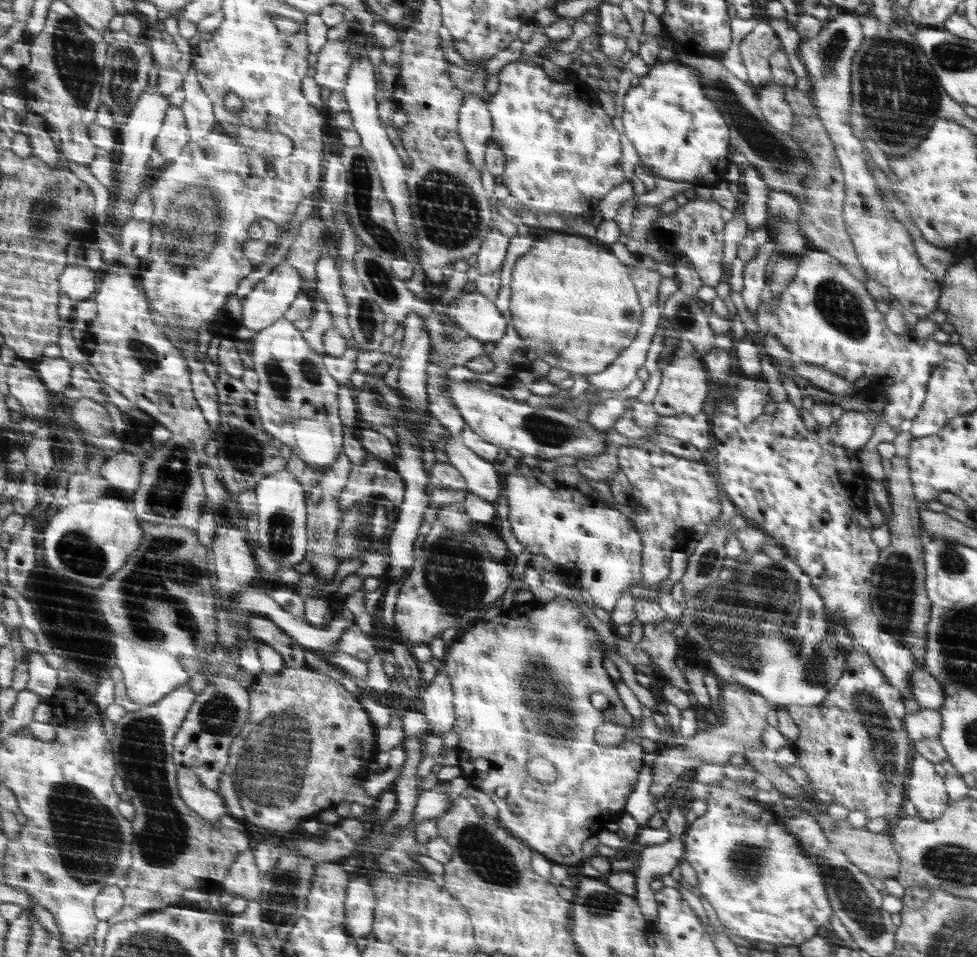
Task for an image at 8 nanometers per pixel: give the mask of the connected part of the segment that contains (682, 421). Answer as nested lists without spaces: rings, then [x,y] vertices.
[[[659,416],[655,424],[656,432],[690,442],[698,450],[708,449],[712,444],[712,434],[708,428],[708,416]]]

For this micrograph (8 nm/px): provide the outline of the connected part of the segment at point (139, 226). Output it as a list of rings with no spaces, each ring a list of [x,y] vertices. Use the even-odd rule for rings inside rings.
[[[132,219],[121,229],[123,248],[134,256],[146,259],[152,253],[155,228],[150,221]]]

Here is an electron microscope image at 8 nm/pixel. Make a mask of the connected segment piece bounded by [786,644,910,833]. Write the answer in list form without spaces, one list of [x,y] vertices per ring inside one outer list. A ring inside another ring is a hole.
[[[858,644],[846,653],[846,665],[842,676],[830,691],[830,696],[815,706],[789,705],[786,708],[790,718],[798,727],[798,740],[792,747],[797,756],[797,766],[804,769],[808,776],[809,790],[822,792],[826,790],[831,802],[838,802],[850,812],[862,812],[868,818],[886,818],[889,820],[887,832],[891,830],[891,820],[898,820],[904,802],[906,790],[906,768],[908,768],[908,752],[910,740],[904,730],[904,722],[900,718],[906,716],[902,693],[898,692],[880,672],[871,657]]]

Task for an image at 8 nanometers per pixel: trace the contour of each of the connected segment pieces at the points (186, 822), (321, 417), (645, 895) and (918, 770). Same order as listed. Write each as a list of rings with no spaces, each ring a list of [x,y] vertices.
[[[185,684],[178,688],[178,690],[175,690],[172,694],[166,696],[166,698],[159,700],[155,705],[152,705],[149,708],[141,708],[139,711],[129,712],[120,723],[116,724],[114,742],[116,760],[119,764],[119,776],[121,776],[125,781],[127,794],[131,796],[129,800],[131,800],[135,804],[135,807],[138,808],[138,815],[136,815],[136,818],[133,820],[133,825],[136,831],[135,850],[133,851],[134,862],[131,868],[132,872],[130,872],[130,876],[127,876],[124,887],[125,897],[128,902],[126,902],[126,908],[122,910],[122,914],[120,914],[120,916],[114,916],[114,918],[110,920],[110,922],[112,922],[111,925],[120,924],[120,922],[124,922],[124,920],[136,920],[136,918],[144,916],[144,914],[150,912],[150,910],[164,910],[164,908],[168,908],[168,906],[174,906],[174,904],[182,902],[182,900],[186,902],[184,899],[184,892],[186,892],[186,890],[201,889],[208,892],[213,891],[214,884],[224,884],[226,879],[233,877],[237,856],[240,852],[244,852],[251,848],[251,839],[248,833],[243,833],[234,828],[228,828],[228,826],[223,826],[221,823],[214,826],[209,819],[205,819],[199,812],[192,810],[181,795],[179,787],[180,768],[175,763],[175,741],[176,736],[180,733],[180,729],[183,728],[184,722],[188,718],[198,695],[199,694],[189,684]]]
[[[278,320],[276,324],[263,328],[252,342],[254,370],[260,376],[260,386],[256,391],[256,396],[260,396],[260,416],[264,416],[268,432],[294,448],[296,457],[312,468],[330,467],[343,450],[342,421],[338,415],[338,382],[326,370],[324,357],[308,344],[308,340],[302,338],[302,332],[296,330],[296,326],[289,320]]]
[[[671,836],[666,842],[646,846],[641,852],[636,873],[636,902],[650,926],[653,926],[657,919],[655,891],[650,889],[650,883],[655,880],[656,875],[671,874],[674,869],[678,869],[684,851],[683,839]]]
[[[916,753],[912,759],[912,778],[908,783],[908,798],[914,804],[919,817],[936,820],[947,810],[948,794],[944,790],[944,778],[934,772],[934,763]]]

